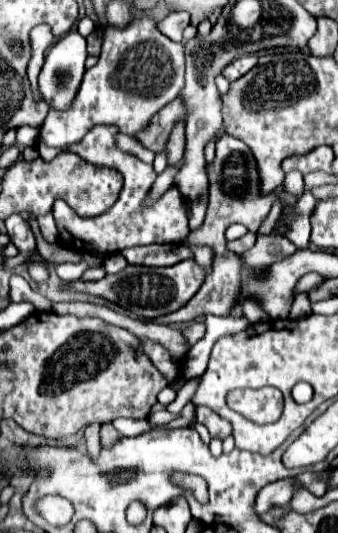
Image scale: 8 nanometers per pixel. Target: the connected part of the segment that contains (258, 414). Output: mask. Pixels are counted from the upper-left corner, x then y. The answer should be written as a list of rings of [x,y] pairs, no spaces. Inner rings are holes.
[[[263,387],[263,389],[237,389],[231,391],[237,399],[233,401],[233,409],[247,417],[253,423],[273,423],[281,417],[281,393],[275,387]]]

